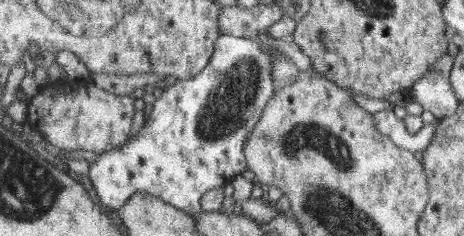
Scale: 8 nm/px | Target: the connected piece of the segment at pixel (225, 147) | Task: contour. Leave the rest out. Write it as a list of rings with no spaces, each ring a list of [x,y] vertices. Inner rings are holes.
[[[221,35],[215,44],[215,53],[209,64],[186,81],[177,80],[167,87],[152,105],[143,129],[132,135],[122,146],[98,154],[89,166],[89,178],[102,206],[118,210],[137,193],[149,193],[165,202],[197,216],[202,212],[201,201],[209,190],[233,183],[248,168],[245,145],[249,133],[255,129],[263,111],[277,88],[273,78],[273,61],[276,53],[261,44],[257,38]]]

